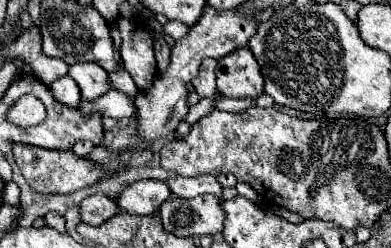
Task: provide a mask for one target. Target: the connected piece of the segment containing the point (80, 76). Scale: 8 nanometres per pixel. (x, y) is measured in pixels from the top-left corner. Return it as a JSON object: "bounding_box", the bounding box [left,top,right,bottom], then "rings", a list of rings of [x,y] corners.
{"bounding_box":[68,62,112,100],"rings":[[[80,62],[80,64],[72,64],[68,68],[68,74],[76,80],[76,84],[80,86],[82,92],[82,100],[96,100],[98,96],[106,94],[112,84],[110,84],[110,76],[104,68],[100,68],[98,64],[92,62]]]}

